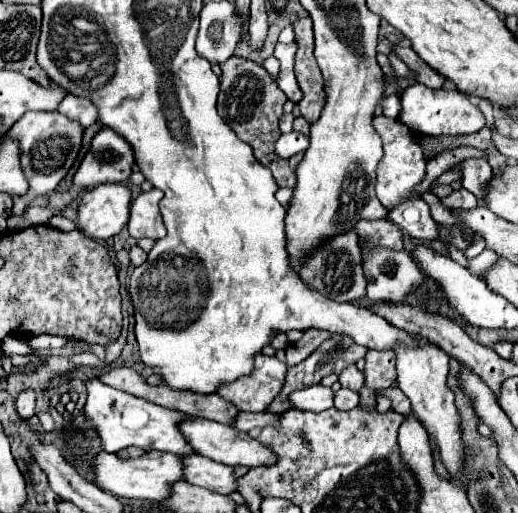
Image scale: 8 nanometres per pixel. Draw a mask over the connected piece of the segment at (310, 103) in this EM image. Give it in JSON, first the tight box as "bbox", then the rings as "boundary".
{"bbox":[294,16,326,124],"boundary":[[[308,16],[298,18],[294,22],[294,32],[296,32],[296,42],[298,42],[294,72],[296,72],[300,90],[304,92],[304,98],[300,100],[300,112],[312,124],[320,118],[322,108],[326,104],[322,74],[320,74],[320,70],[316,66],[316,58],[314,58],[312,20]]]}

